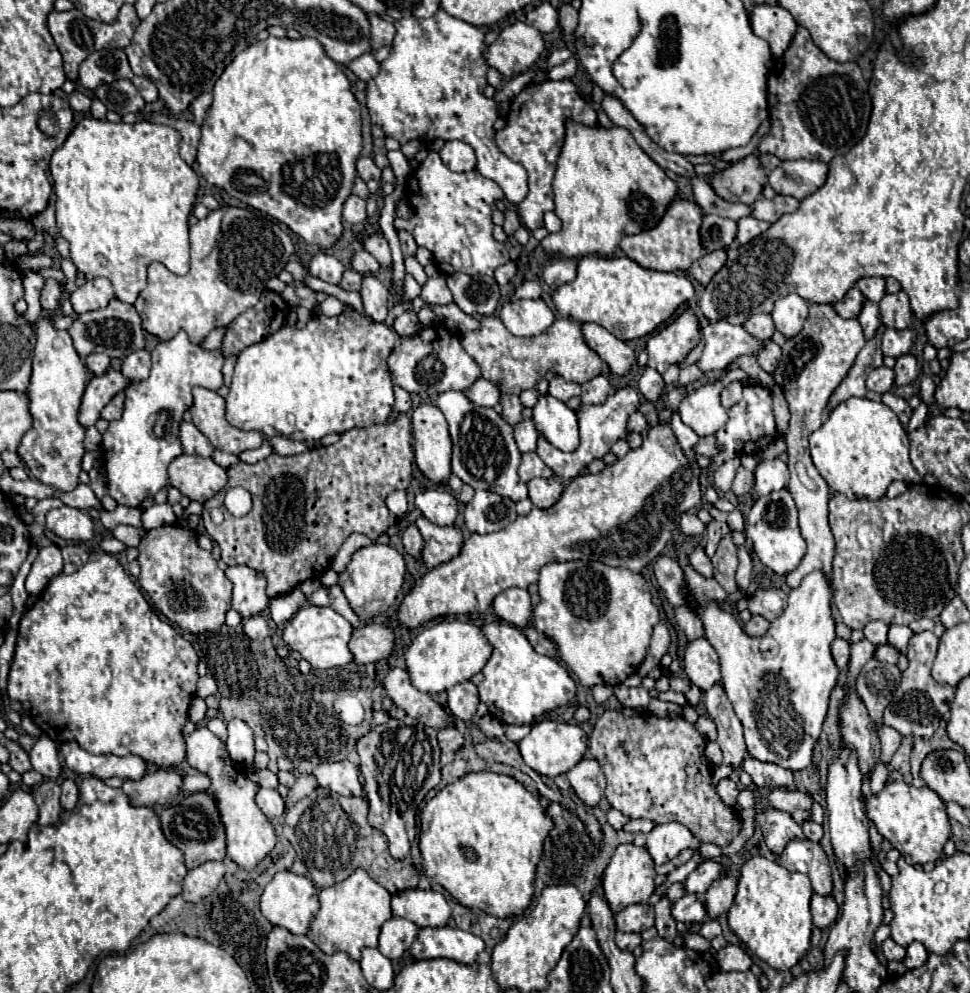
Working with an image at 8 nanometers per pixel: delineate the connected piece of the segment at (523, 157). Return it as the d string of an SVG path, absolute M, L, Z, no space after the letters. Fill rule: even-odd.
M545 80L541 84L529 84L515 100L511 100L507 126L495 134L495 142L499 150L507 154L511 160L523 164L523 168L529 174L529 194L517 206L523 226L527 230L541 228L543 214L549 210L555 210L555 202L553 202L555 194L553 194L551 182L553 182L555 164L563 146L567 118L585 120L589 126L597 124L595 110L581 98L581 94L577 92L575 84L571 84L571 80Z

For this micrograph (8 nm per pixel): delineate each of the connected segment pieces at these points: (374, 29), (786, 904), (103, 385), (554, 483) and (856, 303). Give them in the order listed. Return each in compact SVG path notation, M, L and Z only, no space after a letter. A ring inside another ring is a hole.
M371 14L369 24L371 24L371 48L373 48L373 52L377 52L381 46L389 46L393 42L395 28L391 22L383 20L377 14Z
M753 856L741 868L739 888L727 912L729 928L771 968L789 970L809 948L809 938L813 930L809 912L811 896L813 888L807 874L791 874L773 860Z
M109 370L103 376L95 376L87 388L85 394L81 398L81 406L79 406L79 424L83 428L93 426L99 420L101 410L113 400L115 394L123 392L127 388L127 382L123 378L121 372Z
M533 478L529 482L529 498L537 508L551 508L563 492L563 484L557 478Z
M851 288L843 300L839 300L839 302L833 304L833 308L835 308L835 312L837 312L841 318L857 318L863 300L865 300L863 294L861 294L857 288Z

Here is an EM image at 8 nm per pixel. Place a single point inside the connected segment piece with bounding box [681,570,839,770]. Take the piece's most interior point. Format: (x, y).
(780, 693)

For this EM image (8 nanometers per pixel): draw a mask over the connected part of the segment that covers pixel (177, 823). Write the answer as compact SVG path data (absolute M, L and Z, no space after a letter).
M197 792L185 796L177 806L159 810L159 820L165 838L183 852L187 868L195 868L209 860L225 860L225 830L219 820L217 806L213 806L213 798L209 798L209 794Z

